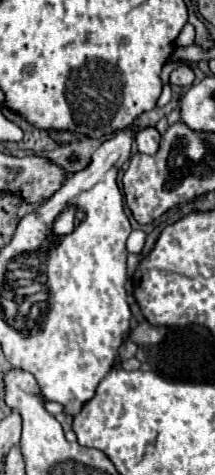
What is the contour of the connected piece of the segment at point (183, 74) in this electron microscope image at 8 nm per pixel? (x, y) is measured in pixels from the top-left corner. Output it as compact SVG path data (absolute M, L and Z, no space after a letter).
M183 65L183 67L177 67L173 73L171 73L171 85L179 85L179 87L191 87L193 85L193 79L195 79L195 73L191 71L189 65Z

